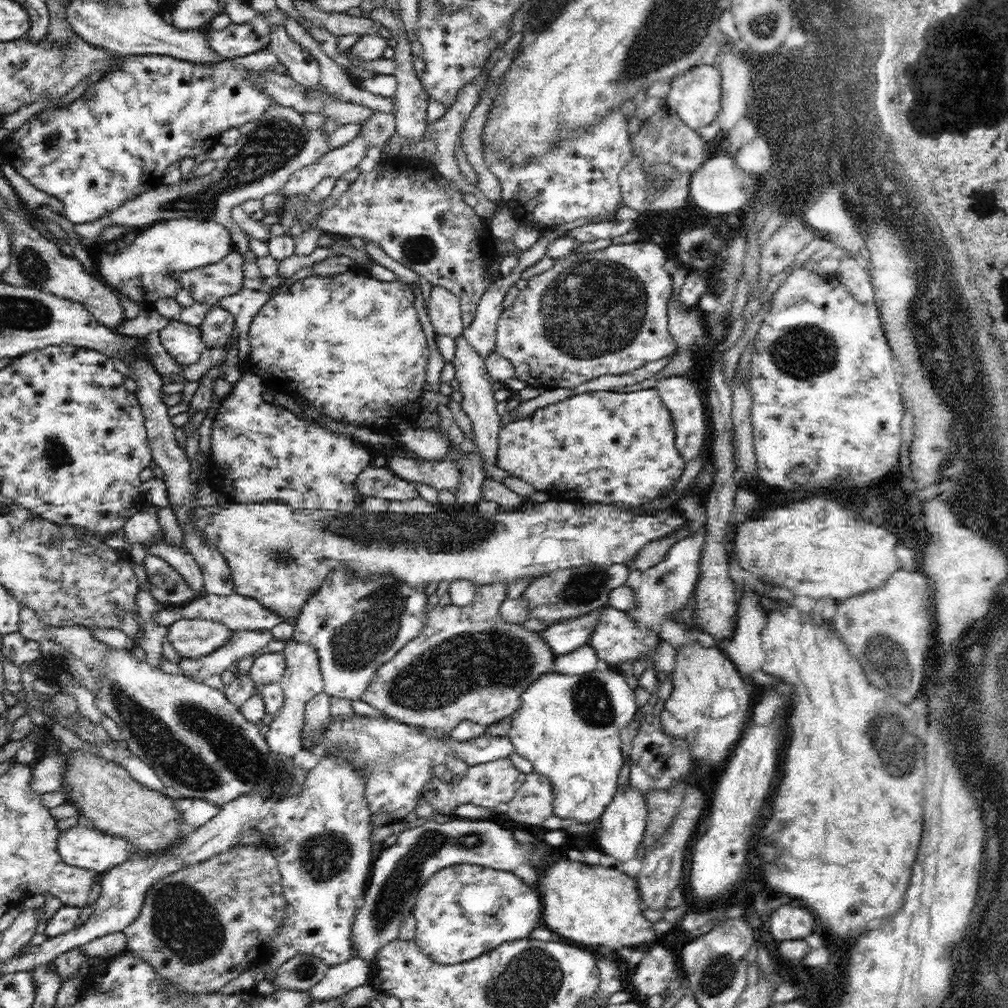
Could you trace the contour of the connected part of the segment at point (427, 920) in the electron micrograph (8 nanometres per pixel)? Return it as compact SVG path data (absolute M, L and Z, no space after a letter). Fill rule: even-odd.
M462 863L441 868L438 872L430 876L419 888L410 912L414 915L414 920L416 920L414 940L420 952L426 955L429 960L432 960L433 963L454 965L476 960L479 956L492 952L503 944L518 943L524 939L532 939L534 929L538 928L538 925L543 921L543 909L543 900L540 896L539 889L534 885L527 884L522 878L514 875L513 872L494 870L493 868L480 866L478 864Z

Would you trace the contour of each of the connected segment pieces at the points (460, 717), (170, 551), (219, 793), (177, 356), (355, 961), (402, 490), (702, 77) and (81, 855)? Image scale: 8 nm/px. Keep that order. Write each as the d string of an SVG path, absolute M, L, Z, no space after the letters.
M494 580L478 585L474 600L465 607L453 602L442 604L439 599L429 612L425 632L411 640L389 663L378 669L362 700L399 723L434 728L447 736L461 722L490 726L506 716L514 716L522 706L523 694L528 688L553 672L557 655L544 639L544 634L530 630L524 624L514 624L501 615L509 586L510 580Z
M164 540L158 541L158 544L152 546L145 544L146 553L152 556L160 556L169 566L178 571L183 579L190 585L190 588L199 593L205 590L205 582L202 569L192 554L185 554L185 551L178 548L171 548L164 543Z
M116 649L115 651L112 651L109 654L109 661L107 664L109 664L107 666L107 675L101 682L96 680L96 683L99 686L99 691L96 695L96 706L117 723L117 726L121 729L123 738L126 740L125 747L127 747L128 751L132 755L136 754L136 756L139 756L139 758L146 762L148 766L151 766L156 775L162 780L164 786L174 791L176 795L192 799L210 799L214 804L219 806L228 804L229 802L236 800L238 797L246 797L248 795L258 795L264 800L274 798L276 801L299 797L301 795L311 770L302 768L300 764L294 764L293 756L274 752L269 747L266 737L262 736L262 733L259 731L259 726L254 722L250 722L243 715L240 707L228 700L224 691L210 688L206 686L203 681L194 680L186 674L171 675L162 671L162 669L152 669L146 660L137 661L133 658L131 651L128 649Z
M172 321L159 333L162 344L180 366L200 360L206 349L202 344L199 327L186 325L180 321Z
M363 956L350 957L346 962L329 967L321 982L312 987L312 995L316 999L325 1000L342 997L353 988L369 985L373 962Z
M370 464L358 477L358 491L364 497L381 497L387 500L408 501L422 498L418 483L403 479L386 466Z
M698 65L682 77L678 77L673 82L668 107L674 107L680 118L694 130L710 126L714 120L718 120L722 110L722 74L718 65Z
M82 822L81 824L65 829L60 833L58 850L63 861L69 866L80 867L94 871L95 874L105 873L116 868L125 860L131 859L139 854L139 847L123 836L102 832L96 827Z

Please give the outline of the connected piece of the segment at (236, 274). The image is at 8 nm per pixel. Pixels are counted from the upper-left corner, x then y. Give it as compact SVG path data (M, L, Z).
M232 251L224 260L182 273L181 284L194 302L218 305L222 298L239 294L245 287L245 262L242 254Z

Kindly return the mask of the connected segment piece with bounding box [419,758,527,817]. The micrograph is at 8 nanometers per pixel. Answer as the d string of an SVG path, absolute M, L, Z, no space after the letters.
M509 758L492 760L482 764L470 766L462 776L462 780L454 782L444 782L442 778L436 778L432 774L420 788L420 799L423 798L433 807L434 814L447 814L454 817L455 810L463 804L475 804L492 808L498 806L502 808L516 791L526 782L527 775L516 769Z

